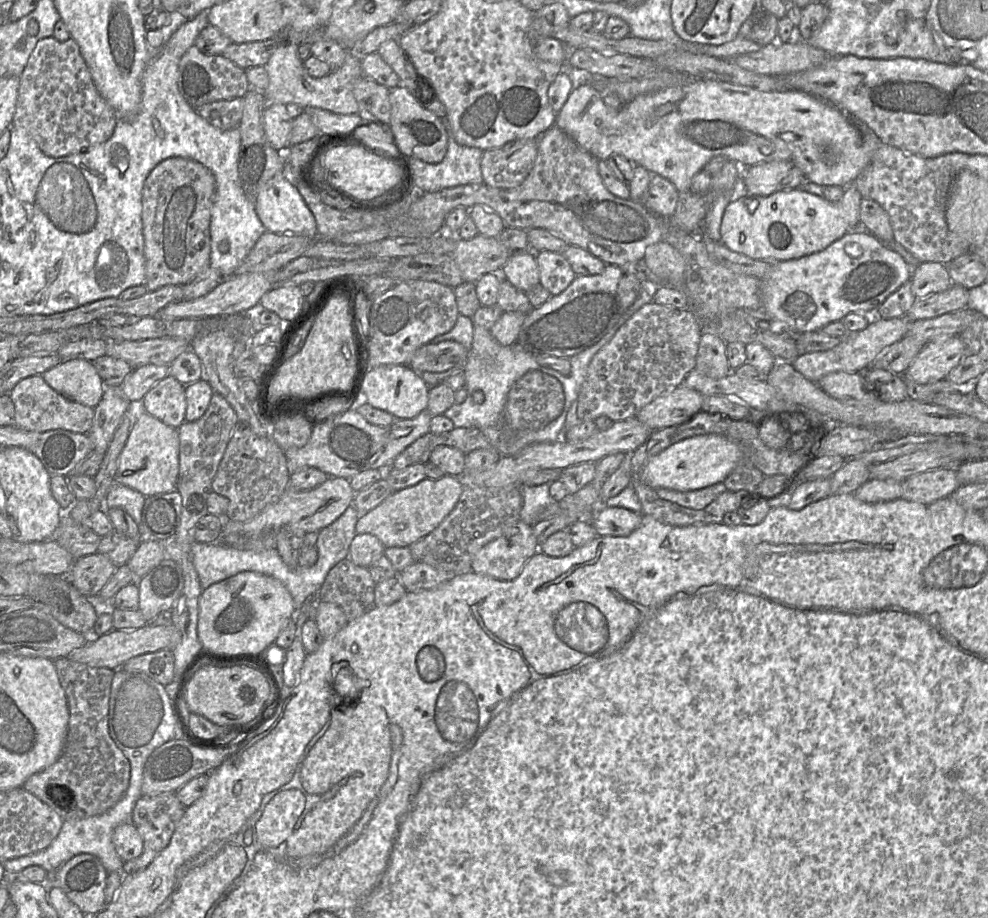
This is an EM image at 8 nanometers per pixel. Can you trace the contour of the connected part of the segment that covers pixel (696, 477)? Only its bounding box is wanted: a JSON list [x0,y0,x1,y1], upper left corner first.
[641,434,742,491]

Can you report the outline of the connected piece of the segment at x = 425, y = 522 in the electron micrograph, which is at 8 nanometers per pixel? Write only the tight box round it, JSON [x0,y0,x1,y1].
[355,477,463,548]

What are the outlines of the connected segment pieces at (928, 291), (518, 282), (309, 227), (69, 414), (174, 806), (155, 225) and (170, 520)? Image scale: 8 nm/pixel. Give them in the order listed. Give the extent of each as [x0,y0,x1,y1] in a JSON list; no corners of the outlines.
[[911,262,953,299],[501,249,540,293],[254,174,318,237],[9,374,94,433],[124,792,185,875],[142,157,216,290],[142,491,182,541]]

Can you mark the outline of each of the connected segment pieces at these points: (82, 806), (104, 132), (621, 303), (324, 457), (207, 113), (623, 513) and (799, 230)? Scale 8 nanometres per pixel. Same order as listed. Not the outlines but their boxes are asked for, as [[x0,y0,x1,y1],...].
[[22,657,130,821],[12,36,116,158],[516,264,641,358],[283,409,432,479],[196,97,244,130],[591,506,642,536],[720,183,862,261]]

